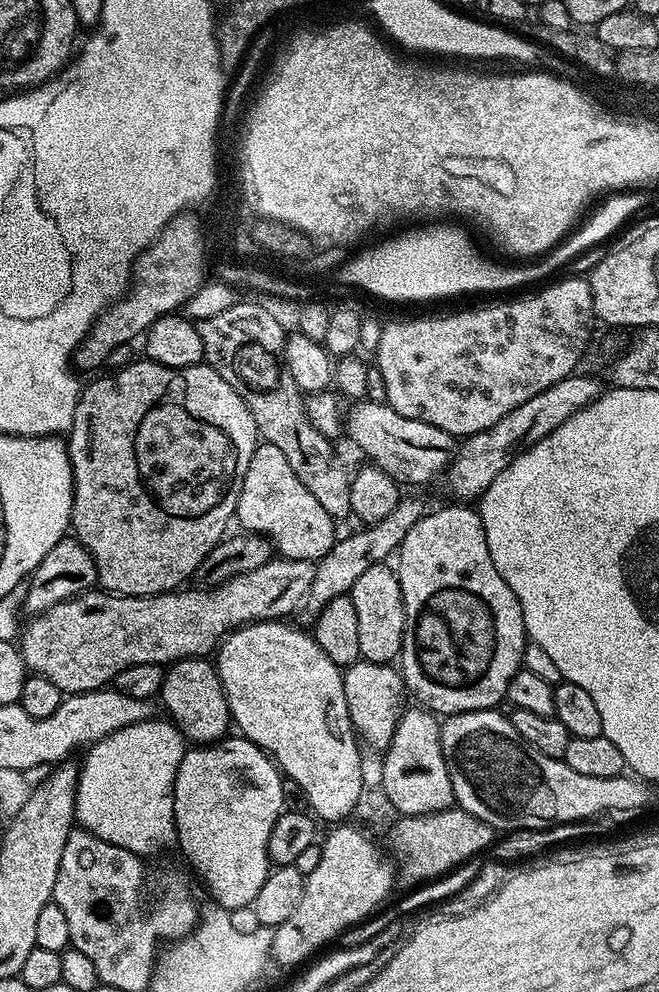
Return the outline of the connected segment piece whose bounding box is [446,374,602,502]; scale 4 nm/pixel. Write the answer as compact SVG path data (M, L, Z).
M573 374L567 376L562 382L550 386L542 394L530 398L518 410L512 410L485 432L479 432L476 436L467 437L465 446L461 452L455 453L454 459L447 469L448 488L457 496L457 501L472 502L484 495L484 492L510 466L513 458L525 447L531 446L549 436L554 430L558 430L564 422L575 414L581 412L588 404L601 395L602 389L586 376Z

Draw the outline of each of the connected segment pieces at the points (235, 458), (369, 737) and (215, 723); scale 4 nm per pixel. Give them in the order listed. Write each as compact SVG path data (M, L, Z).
M147 358L133 359L124 368L115 369L112 376L100 376L93 384L83 385L74 410L74 422L66 436L68 457L72 463L72 523L71 531L96 563L98 584L105 592L118 596L160 596L181 587L184 579L195 577L200 563L225 539L224 527L233 523L239 492L246 477L247 466L258 445L256 422L252 411L240 395L206 362L189 368L167 368Z
M363 658L343 669L342 675L348 717L357 737L365 749L373 748L377 754L387 752L405 707L404 677L392 664L374 664Z
M211 659L177 660L164 673L164 684L160 688L158 700L159 703L164 703L171 723L197 745L207 746L229 735L230 717L226 694L222 690L220 675L216 673L216 665Z

